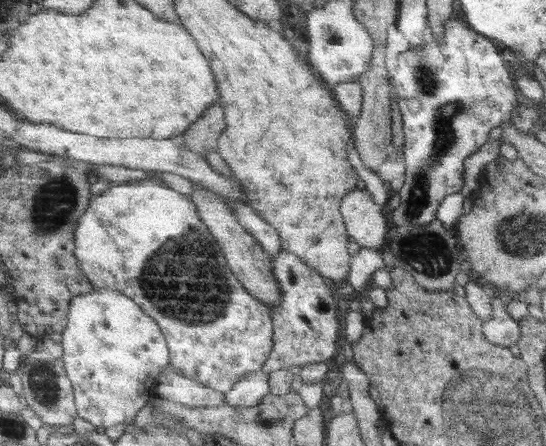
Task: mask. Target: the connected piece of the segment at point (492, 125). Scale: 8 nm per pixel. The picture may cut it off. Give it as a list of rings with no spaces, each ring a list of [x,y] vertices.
[[[458,17],[450,19],[446,28],[444,44],[431,39],[421,50],[409,49],[402,52],[399,55],[398,66],[392,73],[397,103],[405,125],[404,160],[407,170],[405,186],[399,192],[401,205],[390,211],[393,223],[402,231],[439,219],[439,209],[446,197],[462,191],[466,183],[467,159],[486,147],[491,141],[492,131],[511,121],[514,110],[520,105],[519,85],[502,57],[500,44],[481,32],[474,31]]]

